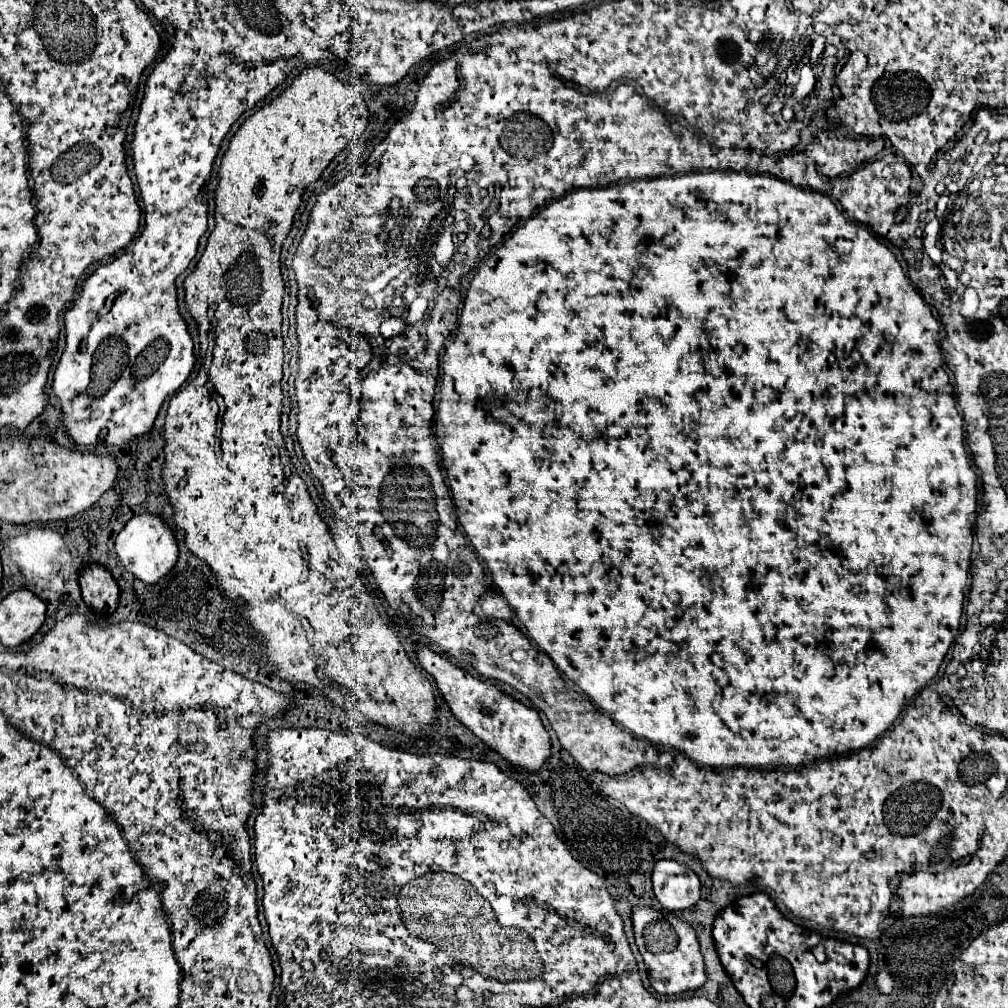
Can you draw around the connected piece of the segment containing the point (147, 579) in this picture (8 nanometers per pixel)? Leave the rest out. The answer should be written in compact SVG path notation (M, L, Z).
M142 513L130 519L126 527L118 533L114 549L116 549L118 563L128 573L132 573L136 579L140 579L144 585L158 583L158 579L170 573L170 569L176 565L176 559L178 559L178 547L176 547L174 533L164 525L160 517L150 515L150 513Z

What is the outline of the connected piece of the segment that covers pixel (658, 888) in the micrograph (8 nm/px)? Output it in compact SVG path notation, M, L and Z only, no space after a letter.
M672 859L656 863L652 883L656 899L666 911L690 909L700 901L700 881L696 873Z

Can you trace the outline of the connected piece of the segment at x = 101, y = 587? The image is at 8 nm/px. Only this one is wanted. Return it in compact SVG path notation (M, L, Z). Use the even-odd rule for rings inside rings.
M90 565L80 573L82 599L92 611L108 611L112 613L118 607L118 585L112 575L100 567Z

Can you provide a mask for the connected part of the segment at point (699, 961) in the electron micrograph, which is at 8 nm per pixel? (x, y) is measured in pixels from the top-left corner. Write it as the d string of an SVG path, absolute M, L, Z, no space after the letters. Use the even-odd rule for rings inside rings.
M634 907L632 921L634 921L636 945L642 953L650 983L656 989L656 993L680 995L686 991L700 989L706 983L704 959L700 953L698 937L686 921L682 921L676 915L670 915L666 911L656 911L650 907Z

